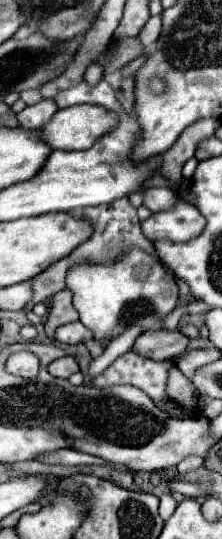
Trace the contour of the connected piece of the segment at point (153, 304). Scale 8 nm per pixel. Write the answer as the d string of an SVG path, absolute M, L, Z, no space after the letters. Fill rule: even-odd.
M141 249L127 251L113 265L77 265L67 275L67 287L73 291L73 303L79 319L93 331L95 341L107 345L127 327L137 325L145 331L161 331L163 317L169 315L179 301L177 283L163 263Z

